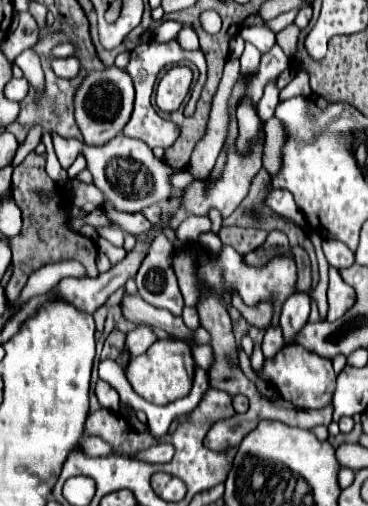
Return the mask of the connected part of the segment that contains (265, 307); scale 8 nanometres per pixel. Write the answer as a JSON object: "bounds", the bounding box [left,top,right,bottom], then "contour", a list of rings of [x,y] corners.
{"bounds":[232,293,274,329],"contour":[[[236,293],[236,295],[232,295],[232,305],[242,313],[242,317],[244,317],[250,325],[256,325],[256,327],[260,327],[260,329],[266,329],[266,327],[270,325],[270,321],[272,321],[272,315],[274,315],[274,301],[272,301],[272,299],[248,307],[248,305],[238,297],[238,293]]]}

